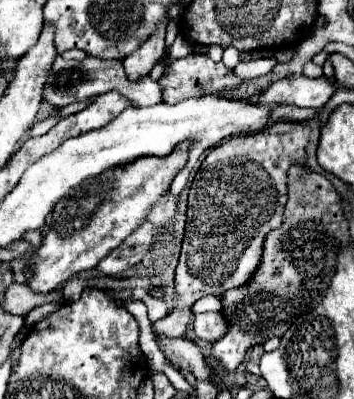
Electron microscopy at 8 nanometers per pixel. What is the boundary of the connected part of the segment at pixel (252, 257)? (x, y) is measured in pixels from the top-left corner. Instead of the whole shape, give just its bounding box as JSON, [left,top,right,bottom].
[153,121,311,339]

